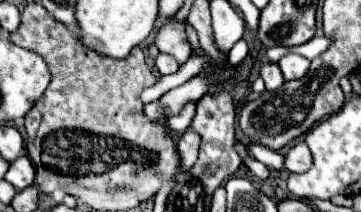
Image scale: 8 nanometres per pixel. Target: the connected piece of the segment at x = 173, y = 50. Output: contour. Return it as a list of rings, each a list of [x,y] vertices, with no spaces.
[[[167,21],[155,35],[155,45],[159,47],[161,53],[167,53],[171,57],[175,57],[179,61],[179,65],[183,65],[189,55],[191,55],[191,45],[187,41],[185,35],[185,27],[183,23],[175,23],[175,21]]]

